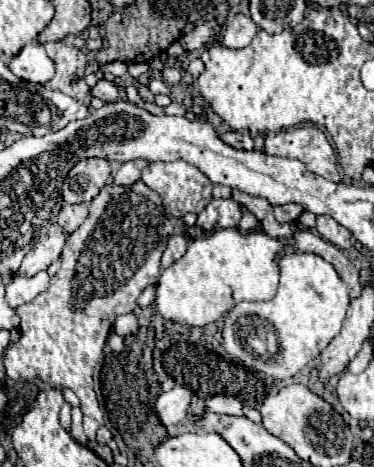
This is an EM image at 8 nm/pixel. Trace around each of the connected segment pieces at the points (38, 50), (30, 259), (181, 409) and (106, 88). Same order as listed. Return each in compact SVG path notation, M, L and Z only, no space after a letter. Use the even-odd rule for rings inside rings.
M40 42L26 44L18 52L18 56L14 56L10 60L8 68L18 78L24 78L26 82L36 82L36 84L46 84L54 76L54 62L46 54L46 50Z
M52 224L50 230L46 234L42 234L38 238L38 242L32 246L32 250L24 256L18 274L32 276L40 270L46 270L54 260L58 260L62 248L66 244L66 238L68 238L68 234L64 232L64 228L60 224Z
M174 386L168 392L162 392L154 404L154 410L158 414L158 420L162 426L170 428L182 422L188 416L190 408L190 396L192 392L186 386Z
M98 80L98 84L90 92L92 92L92 96L96 96L96 98L100 98L104 102L116 102L118 100L116 84L106 82L106 80Z

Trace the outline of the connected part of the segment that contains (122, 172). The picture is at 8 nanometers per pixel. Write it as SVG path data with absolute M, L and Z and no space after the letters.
M138 160L124 162L122 168L118 170L118 174L114 176L114 184L118 184L118 186L132 186L134 182L140 180L140 174L142 174L142 170L146 166L148 166L148 162L138 162Z

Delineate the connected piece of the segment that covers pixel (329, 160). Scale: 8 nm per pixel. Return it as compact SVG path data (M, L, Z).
M316 126L282 130L266 136L266 154L282 158L298 158L314 174L324 174L328 180L342 180L336 170L336 154L324 132Z

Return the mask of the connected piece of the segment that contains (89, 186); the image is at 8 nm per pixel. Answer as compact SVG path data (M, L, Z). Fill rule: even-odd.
M104 158L80 160L66 176L62 186L62 198L66 204L88 204L108 182L110 162Z

